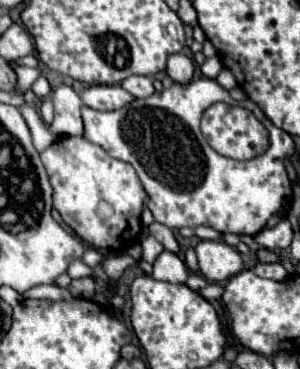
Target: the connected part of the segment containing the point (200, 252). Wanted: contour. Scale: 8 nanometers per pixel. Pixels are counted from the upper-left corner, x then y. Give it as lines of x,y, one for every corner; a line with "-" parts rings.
199,241
195,247
199,271
207,281
223,283
243,269
241,253
225,241

